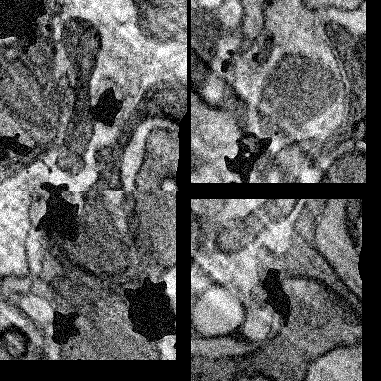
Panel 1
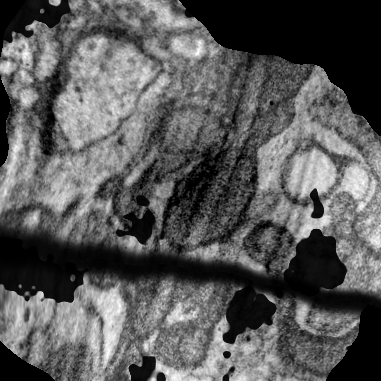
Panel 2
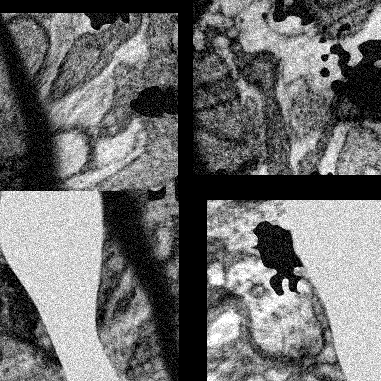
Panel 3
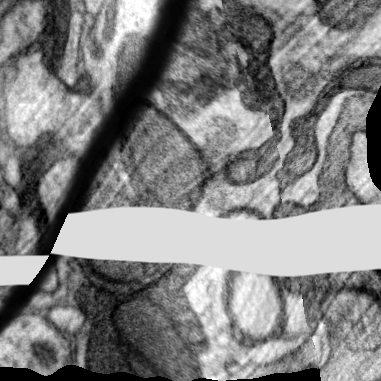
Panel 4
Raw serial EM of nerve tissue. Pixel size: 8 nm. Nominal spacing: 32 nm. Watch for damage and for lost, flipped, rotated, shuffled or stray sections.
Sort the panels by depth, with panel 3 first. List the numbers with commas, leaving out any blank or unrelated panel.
3, 4, 2, 1

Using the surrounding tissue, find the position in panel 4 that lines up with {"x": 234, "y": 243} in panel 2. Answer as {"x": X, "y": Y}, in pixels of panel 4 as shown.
{"x": 220, "y": 155}

